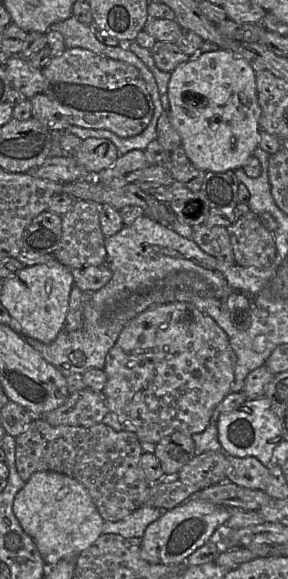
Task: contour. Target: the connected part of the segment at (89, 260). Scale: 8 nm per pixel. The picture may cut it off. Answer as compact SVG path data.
M76 200L62 216L62 237L53 253L55 259L69 269L106 265L105 235L99 221L99 205L92 201Z

